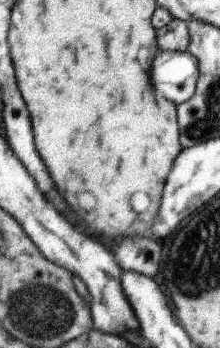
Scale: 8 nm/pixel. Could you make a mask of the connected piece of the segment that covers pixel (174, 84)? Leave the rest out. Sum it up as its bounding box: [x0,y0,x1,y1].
[153,51,198,103]

